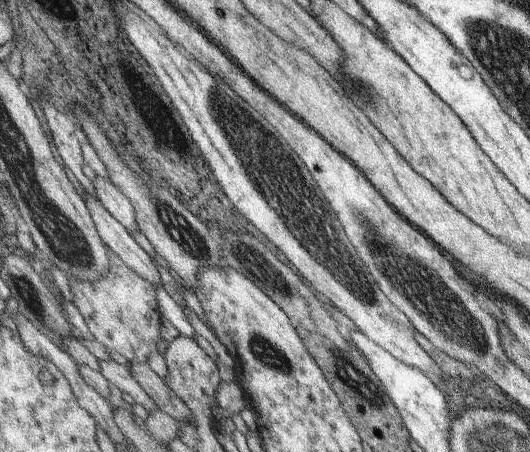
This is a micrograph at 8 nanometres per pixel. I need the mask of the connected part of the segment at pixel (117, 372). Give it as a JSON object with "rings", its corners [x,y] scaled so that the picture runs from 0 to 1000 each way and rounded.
{"rings":[[[211,794],[206,799],[189,796],[187,810],[191,825],[202,834],[206,845],[221,852],[228,865],[243,872],[258,894],[274,900],[279,914],[300,905],[296,892],[292,892],[292,883],[281,878],[281,869],[274,865],[274,856],[270,856],[270,852],[262,847],[262,838],[251,830],[249,816]]]}

